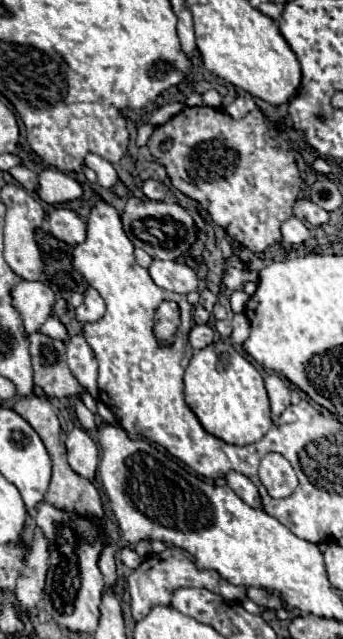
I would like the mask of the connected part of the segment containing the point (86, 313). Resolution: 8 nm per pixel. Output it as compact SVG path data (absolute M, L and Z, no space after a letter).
M86 287L84 291L84 301L82 305L76 309L76 319L80 323L92 323L98 321L106 311L104 299L100 297L100 293L94 287Z

